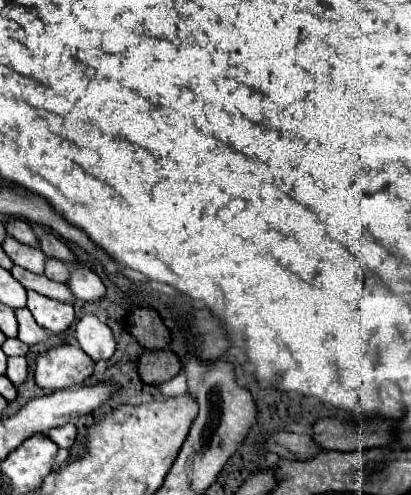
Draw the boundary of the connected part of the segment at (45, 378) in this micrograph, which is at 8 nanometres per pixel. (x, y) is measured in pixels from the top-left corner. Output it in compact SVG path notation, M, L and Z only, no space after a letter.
M61 344L37 358L35 384L45 390L61 390L85 382L93 374L95 362L79 348Z

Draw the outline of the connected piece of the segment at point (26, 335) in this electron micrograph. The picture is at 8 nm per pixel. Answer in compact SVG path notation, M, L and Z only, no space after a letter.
M17 308L17 310L15 310L15 316L17 316L17 322L19 322L19 334L17 334L17 338L19 338L21 342L33 346L33 344L45 340L47 330L41 328L41 326L35 322L35 318L31 316L31 312L29 312L27 308Z

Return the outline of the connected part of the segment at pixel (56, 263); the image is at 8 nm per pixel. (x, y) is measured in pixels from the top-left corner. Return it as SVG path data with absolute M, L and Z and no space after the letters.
M47 258L47 262L45 262L45 276L51 278L51 280L57 280L57 282L67 282L67 278L69 278L69 268L67 268L67 264L61 262L61 260Z

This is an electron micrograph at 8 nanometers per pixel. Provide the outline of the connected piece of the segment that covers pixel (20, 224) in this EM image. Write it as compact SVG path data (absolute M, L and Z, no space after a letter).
M13 218L5 224L5 230L9 236L13 236L15 240L21 240L21 244L27 244L27 246L37 246L37 238L33 234L33 230L29 228L29 224L21 218Z

